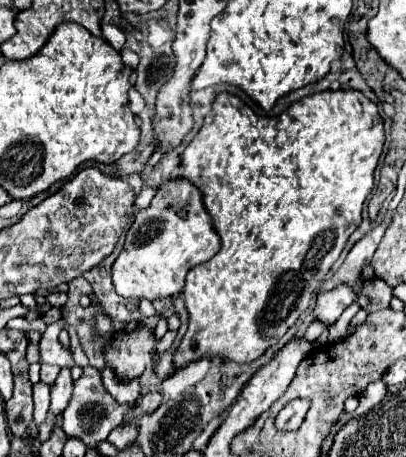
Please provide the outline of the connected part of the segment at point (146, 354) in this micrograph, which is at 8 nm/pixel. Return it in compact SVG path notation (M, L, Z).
M138 324L132 330L122 330L122 336L106 348L104 360L116 372L120 382L138 380L156 362L158 338L150 326Z

